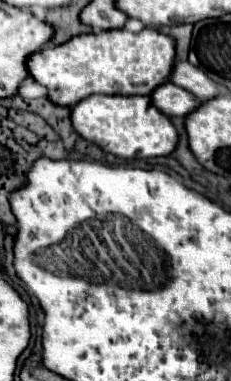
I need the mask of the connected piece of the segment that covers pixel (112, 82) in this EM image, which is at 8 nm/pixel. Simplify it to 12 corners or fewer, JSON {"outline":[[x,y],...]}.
{"outline":[[156,29],[78,35],[28,59],[50,101],[152,95],[176,41]]}

